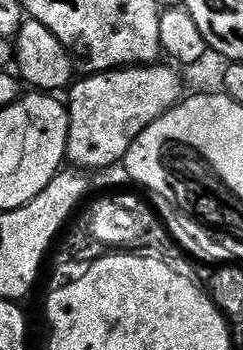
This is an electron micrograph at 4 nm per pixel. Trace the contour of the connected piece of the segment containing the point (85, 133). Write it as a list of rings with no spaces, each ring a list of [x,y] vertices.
[[[140,64],[107,70],[104,74],[89,74],[70,87],[71,102],[66,103],[69,116],[66,161],[72,167],[92,166],[103,170],[118,162],[120,165],[127,157],[131,142],[184,97],[184,79],[180,75],[178,78],[170,65],[163,65]]]

